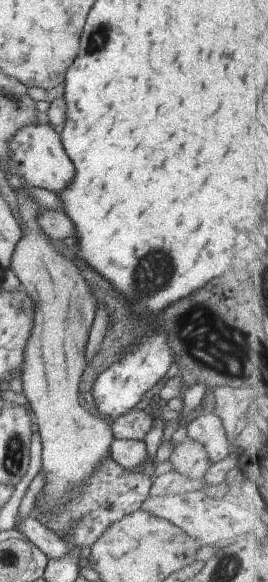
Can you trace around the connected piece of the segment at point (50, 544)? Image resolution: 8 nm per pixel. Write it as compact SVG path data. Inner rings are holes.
M32 515L25 518L17 526L16 531L24 535L25 541L39 548L47 560L61 559L72 551L65 540L49 530L44 524L38 522Z

